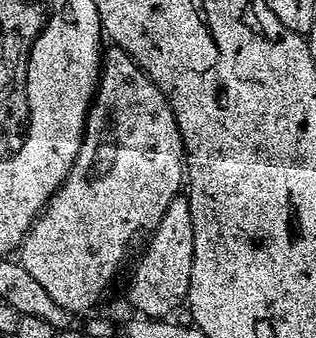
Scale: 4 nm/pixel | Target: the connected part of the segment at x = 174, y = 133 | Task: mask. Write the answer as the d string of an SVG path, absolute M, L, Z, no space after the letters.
M111 45L106 48L105 58L101 63L99 72L99 82L95 89L95 97L91 107L87 110L87 127L83 130L83 144L75 158L75 164L67 174L66 181L55 190L55 195L47 202L46 207L39 214L35 224L31 226L27 236L23 238L23 246L18 248L17 259L25 269L29 271L30 276L34 278L49 293L53 301L65 310L78 313L78 311L87 311L103 295L103 290L115 279L115 274L119 271L119 266L123 263L123 254L127 251L127 246L135 239L138 231L150 233L155 230L155 226L165 217L165 211L174 199L180 198L181 192L185 187L185 152L183 150L183 138L179 132L177 121L171 117L171 106L169 101L157 89L155 82L147 76L145 72L135 64L133 57L125 53L121 48Z

